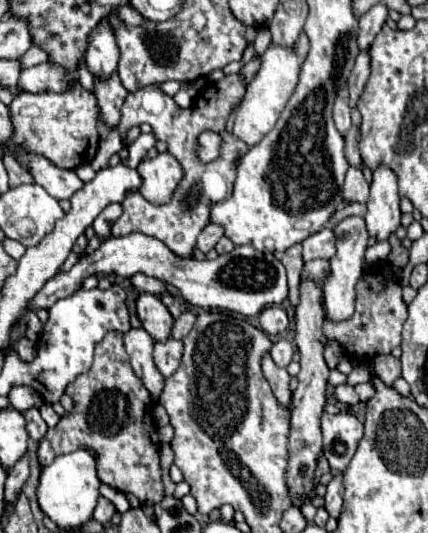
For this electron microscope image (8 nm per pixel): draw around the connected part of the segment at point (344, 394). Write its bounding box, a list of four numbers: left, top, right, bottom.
[336,384,360,404]

